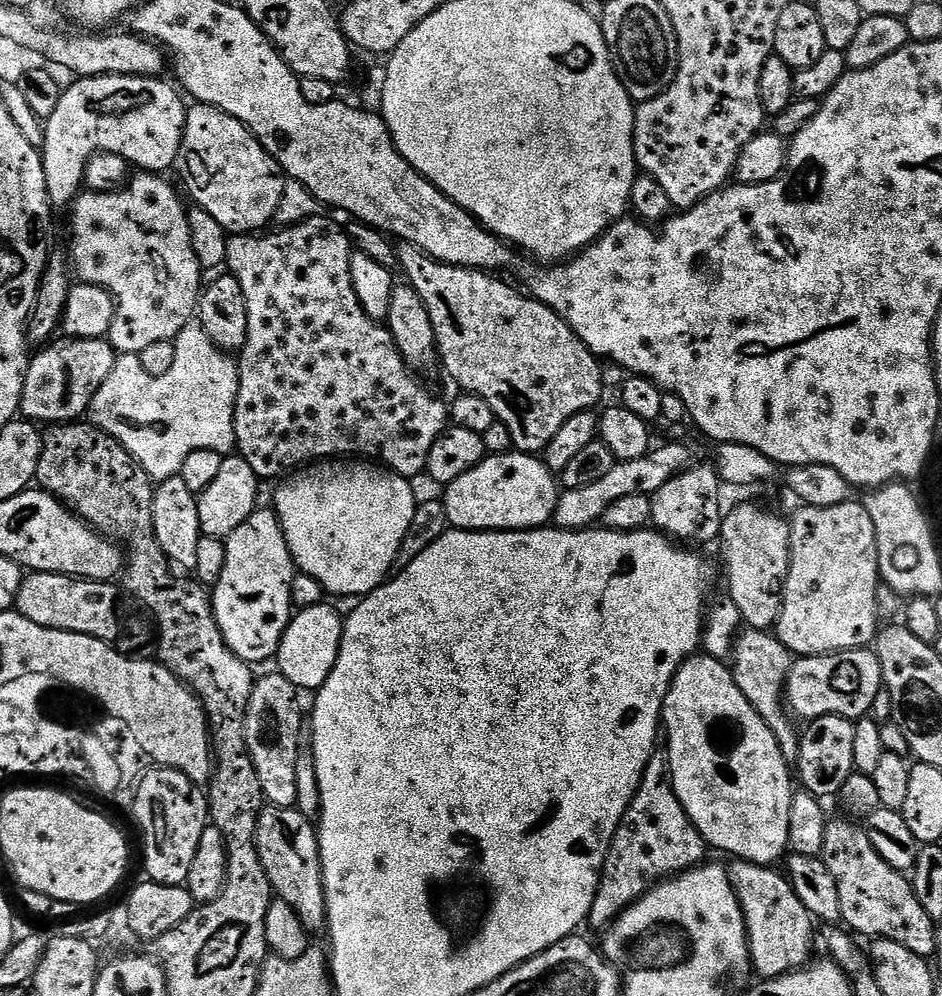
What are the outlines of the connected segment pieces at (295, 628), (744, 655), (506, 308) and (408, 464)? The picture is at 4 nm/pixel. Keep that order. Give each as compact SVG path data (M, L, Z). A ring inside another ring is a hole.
M325 602L318 606L301 608L293 615L292 621L280 639L280 645L274 657L278 671L298 690L312 688L319 690L330 678L330 670L334 670L334 662L338 662L338 650L344 633L344 620Z
M745 627L736 637L736 643L732 645L730 657L730 671L738 690L746 694L750 706L770 726L774 738L778 738L778 746L786 758L789 766L795 765L800 749L798 728L791 724L789 709L786 707L786 685L788 683L788 671L794 663L793 653L771 631L763 628Z
M403 242L395 245L396 257L400 263L399 271L405 272L407 283L412 285L412 289L422 298L422 302L426 306L426 310L430 314L430 322L434 326L434 334L436 335L436 351L438 353L439 363L444 364L444 368L448 371L448 376L457 384L457 389L474 392L477 396L486 398L486 402L490 402L490 410L494 410L497 421L506 426L506 430L510 430L513 445L519 451L529 454L543 453L544 448L550 442L550 438L554 438L554 434L558 434L558 429L564 425L570 418L574 418L574 414L579 412L587 412L595 409L596 403L600 400L600 395L606 392L606 387L601 376L602 364L593 352L588 349L584 343L574 334L574 330L570 330L570 326L557 312L550 310L550 306L546 306L542 302L532 299L531 295L525 294L519 287L511 288L508 284L503 284L500 280L495 280L495 275L489 274L487 271L478 268L459 268L453 264L443 264L438 262L432 256L428 256L422 250L418 250L413 244Z
M327 215L312 216L308 220L301 220L299 224L289 224L287 226L277 227L277 232L273 230L265 231L263 234L232 234L228 236L228 245L226 246L226 263L227 271L231 275L238 278L238 282L242 286L242 294L246 294L246 314L248 315L248 333L246 334L246 346L238 354L238 367L240 370L240 385L238 386L238 398L236 399L236 409L234 410L234 430L236 431L235 451L246 462L250 462L250 470L254 470L254 474L260 477L261 481L275 481L277 478L283 477L285 474L291 473L293 470L299 469L301 466L307 465L309 462L319 462L325 458L367 458L372 462L379 462L383 467L392 469L400 476L409 478L423 477L428 467L428 459L430 458L430 450L434 446L434 442L438 442L438 438L443 434L444 429L450 424L450 408L447 403L443 404L434 393L428 388L423 388L418 381L415 380L413 373L405 364L402 354L396 349L396 343L391 332L381 321L371 320L362 310L362 302L358 302L358 294L354 294L354 286L352 285L352 275L350 274L350 262L352 261L352 253L354 251L352 241L349 240L347 231L343 227L339 228L332 220L327 220Z

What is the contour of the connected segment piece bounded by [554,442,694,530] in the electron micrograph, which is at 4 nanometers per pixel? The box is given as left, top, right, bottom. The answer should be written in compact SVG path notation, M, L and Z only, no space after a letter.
M664 442L661 448L653 447L642 458L622 460L616 463L603 478L598 478L590 486L567 489L556 504L555 523L562 528L583 530L593 527L603 517L606 506L618 502L618 498L626 498L626 494L642 494L651 496L653 492L662 490L672 476L677 476L694 463L692 452L687 443Z

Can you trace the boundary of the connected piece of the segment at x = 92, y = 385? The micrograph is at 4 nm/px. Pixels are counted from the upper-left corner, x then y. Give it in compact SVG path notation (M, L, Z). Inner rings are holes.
M60 338L52 343L56 342L57 344L42 349L37 356L35 353L29 359L19 411L21 417L33 422L49 420L49 425L52 426L79 421L83 417L80 415L83 412L85 415L91 409L94 394L111 381L118 355L116 349L104 338L99 340Z

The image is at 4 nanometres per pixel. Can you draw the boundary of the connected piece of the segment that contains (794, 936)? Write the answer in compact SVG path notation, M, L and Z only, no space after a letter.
M745 860L729 863L727 870L740 909L744 912L748 955L757 977L771 978L803 968L811 957L808 955L812 952L814 917L802 902L798 902L798 894L794 894L787 875L767 864L751 864Z

